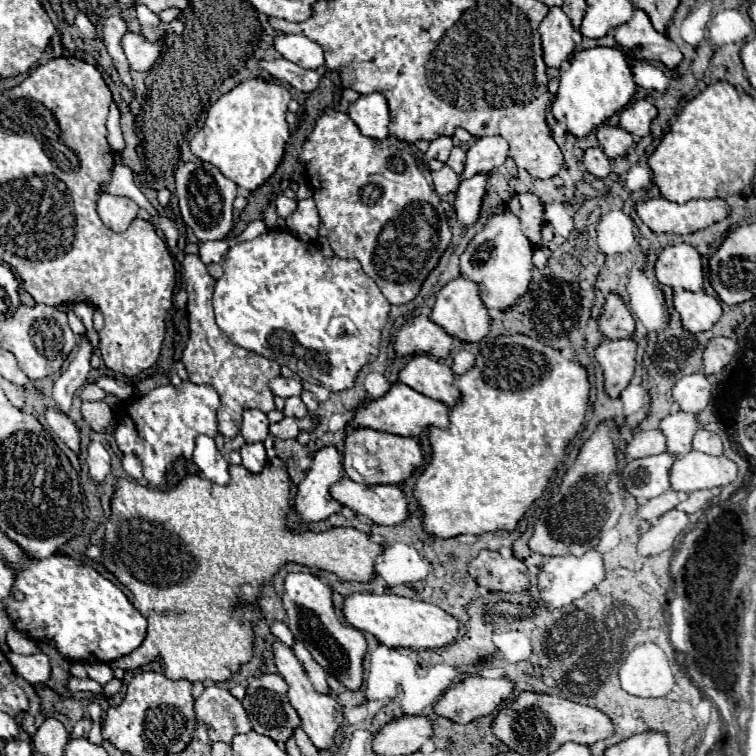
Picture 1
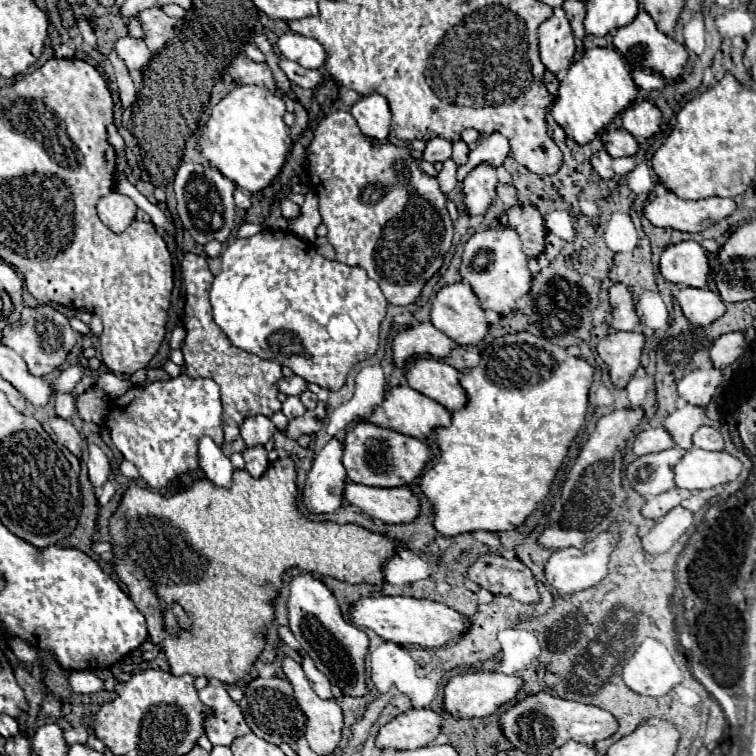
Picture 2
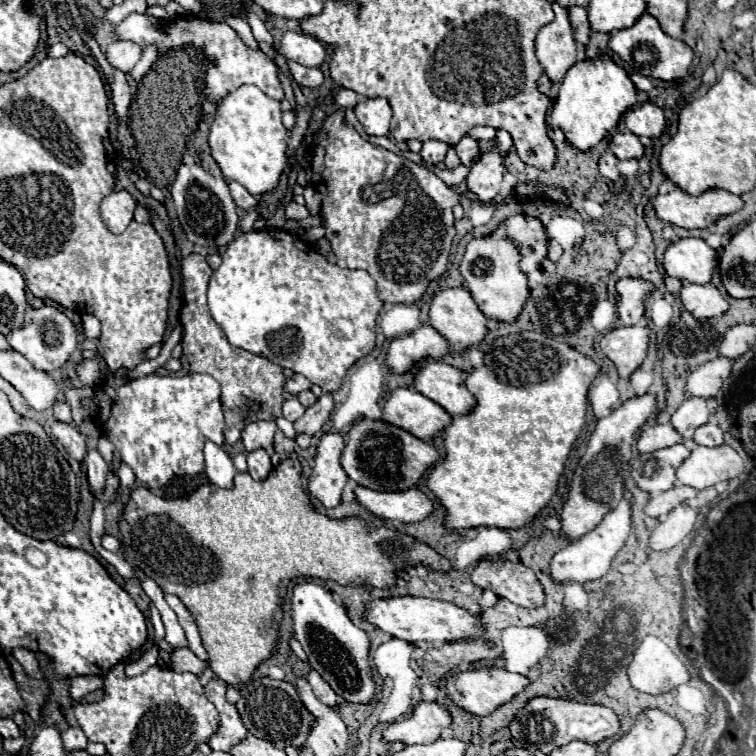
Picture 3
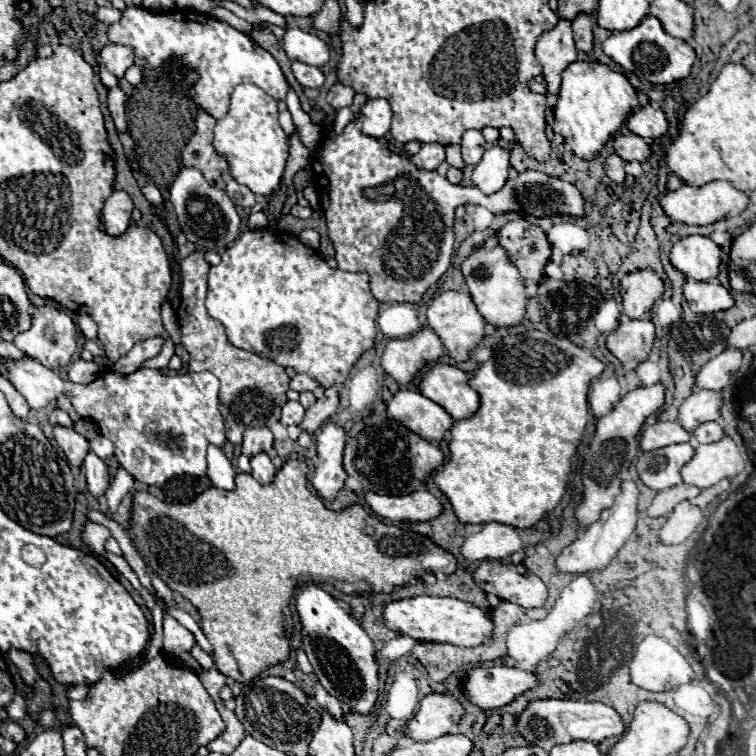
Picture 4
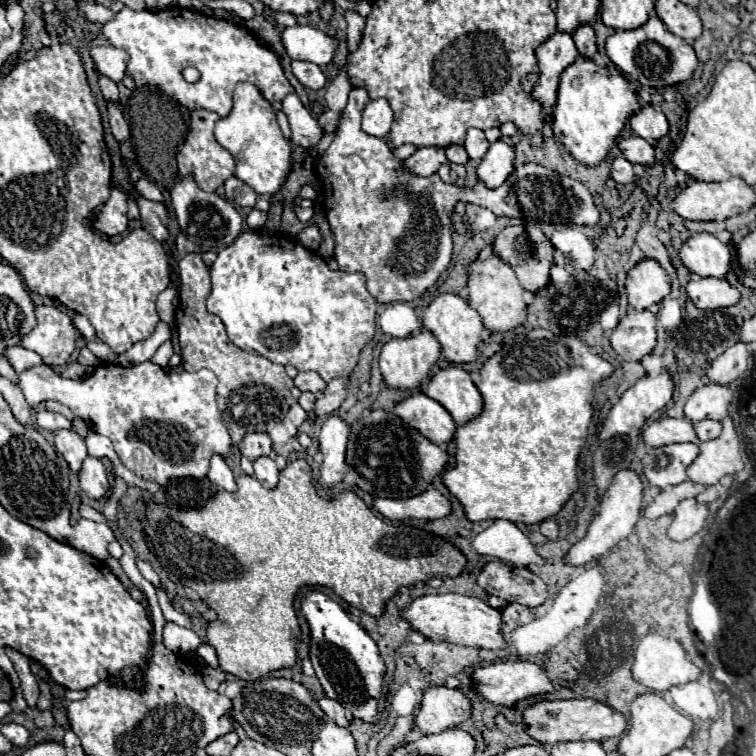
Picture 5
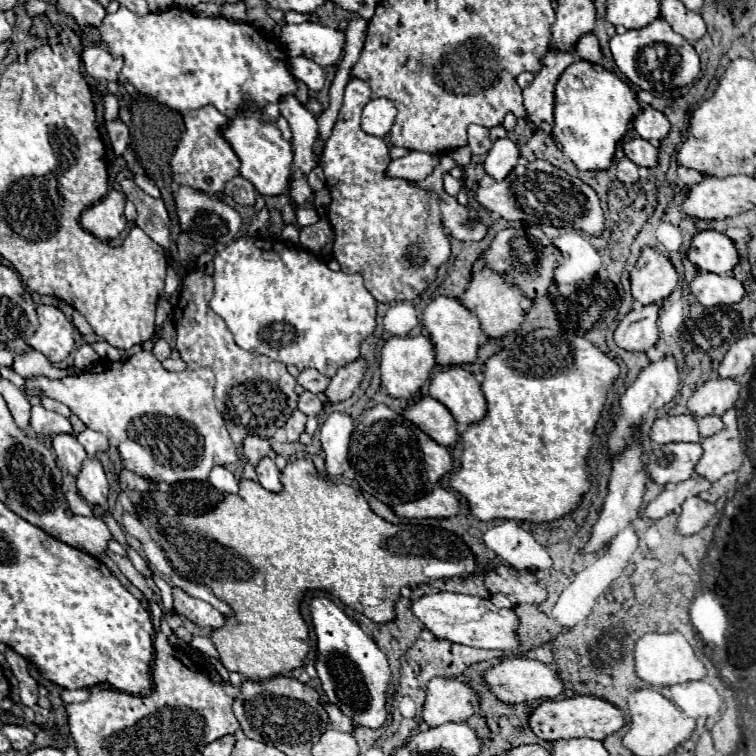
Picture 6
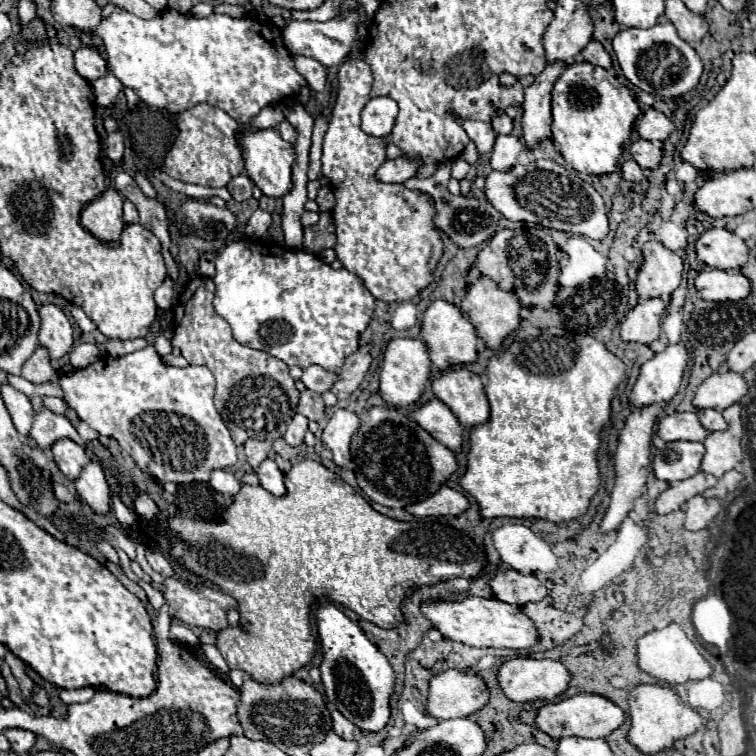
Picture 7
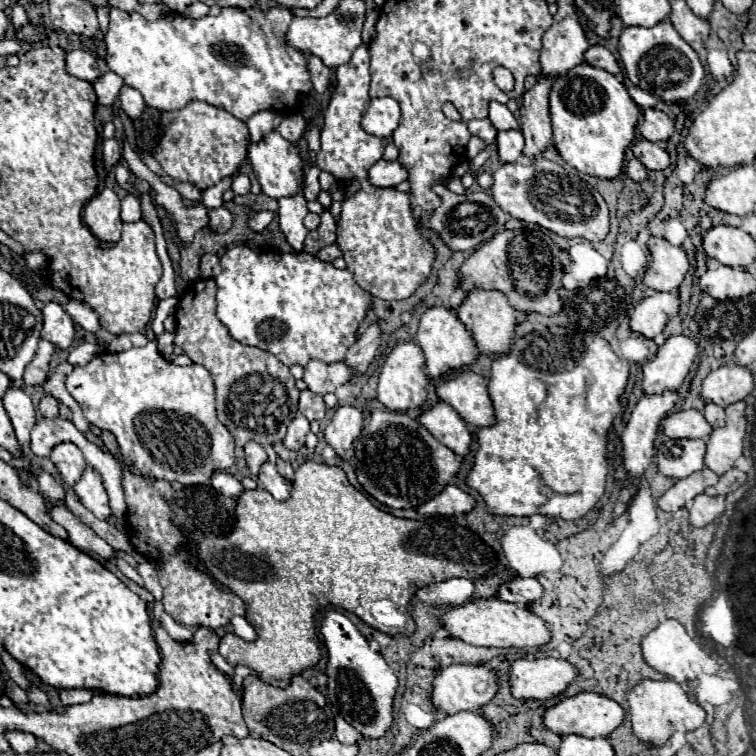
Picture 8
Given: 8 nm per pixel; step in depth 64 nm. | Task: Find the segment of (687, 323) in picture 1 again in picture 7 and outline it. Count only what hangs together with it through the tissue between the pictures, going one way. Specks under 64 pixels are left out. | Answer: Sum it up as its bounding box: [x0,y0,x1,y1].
[694,268,750,302]

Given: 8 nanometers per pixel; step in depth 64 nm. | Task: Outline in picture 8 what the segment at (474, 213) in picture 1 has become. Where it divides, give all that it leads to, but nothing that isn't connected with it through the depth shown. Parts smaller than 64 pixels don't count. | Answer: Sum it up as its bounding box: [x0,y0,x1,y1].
[496,130,524,164]

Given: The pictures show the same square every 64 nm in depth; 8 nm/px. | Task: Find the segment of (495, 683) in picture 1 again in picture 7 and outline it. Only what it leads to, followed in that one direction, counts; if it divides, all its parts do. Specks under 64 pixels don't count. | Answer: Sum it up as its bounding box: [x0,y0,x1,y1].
[496,658,570,702]

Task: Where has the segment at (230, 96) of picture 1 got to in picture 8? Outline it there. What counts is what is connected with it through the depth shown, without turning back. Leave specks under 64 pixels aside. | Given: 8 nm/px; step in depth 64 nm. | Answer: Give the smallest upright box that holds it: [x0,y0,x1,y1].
[248,132,304,198]

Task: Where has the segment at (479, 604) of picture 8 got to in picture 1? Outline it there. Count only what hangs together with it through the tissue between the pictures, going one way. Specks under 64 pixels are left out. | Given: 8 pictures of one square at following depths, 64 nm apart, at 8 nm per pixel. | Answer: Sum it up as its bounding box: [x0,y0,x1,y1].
[342,594,458,648]

